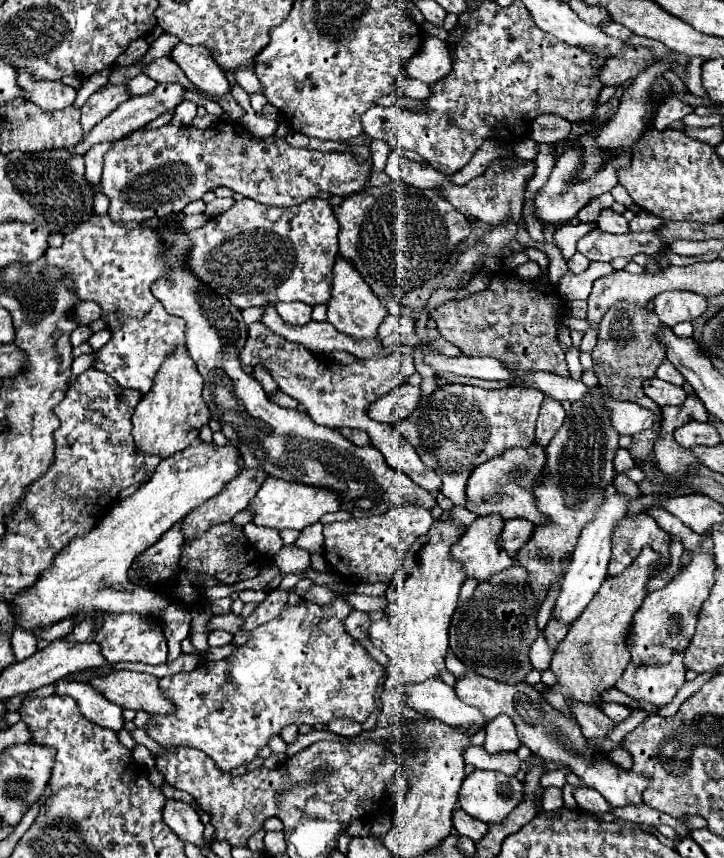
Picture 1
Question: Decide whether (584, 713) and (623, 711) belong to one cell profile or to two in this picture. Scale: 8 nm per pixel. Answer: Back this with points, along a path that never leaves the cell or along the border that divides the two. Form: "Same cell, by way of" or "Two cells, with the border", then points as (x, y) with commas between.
Two cells, with the border (599, 705), (601, 713), (604, 713), (608, 718), (610, 718), (610, 720), (613, 720), (615, 723)

